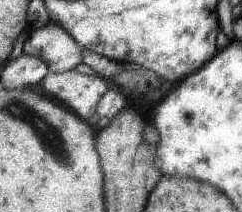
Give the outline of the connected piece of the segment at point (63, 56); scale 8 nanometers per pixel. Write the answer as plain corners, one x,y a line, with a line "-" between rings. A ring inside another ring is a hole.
51,21
30,31
24,41
24,55
42,57
50,63
49,73
62,73
85,63
85,50
62,25

